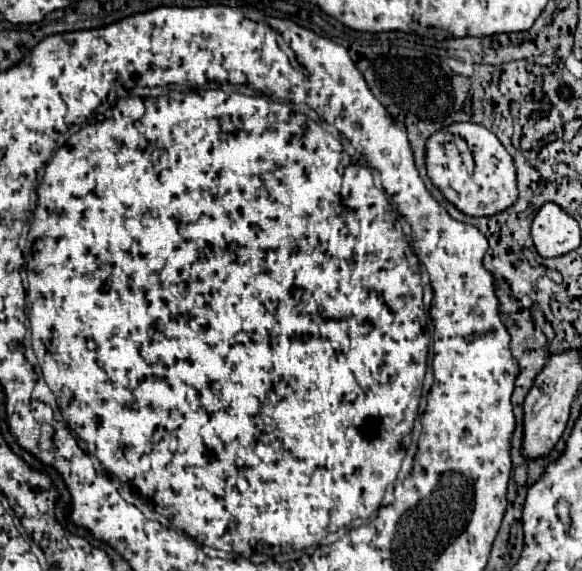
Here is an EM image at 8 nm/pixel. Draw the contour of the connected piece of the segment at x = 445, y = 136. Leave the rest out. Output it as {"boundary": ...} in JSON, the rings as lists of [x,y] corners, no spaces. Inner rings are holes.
{"boundary":[[[471,122],[463,124],[451,124],[445,130],[433,134],[427,140],[427,174],[431,182],[441,188],[443,196],[455,204],[463,214],[469,216],[495,216],[497,212],[503,212],[505,208],[513,206],[517,202],[517,170],[515,162],[509,156],[509,152],[503,148],[503,144],[497,140],[497,136]],[[459,136],[467,142],[469,150],[475,158],[475,174],[469,176],[465,162],[453,144],[453,138]]]}

